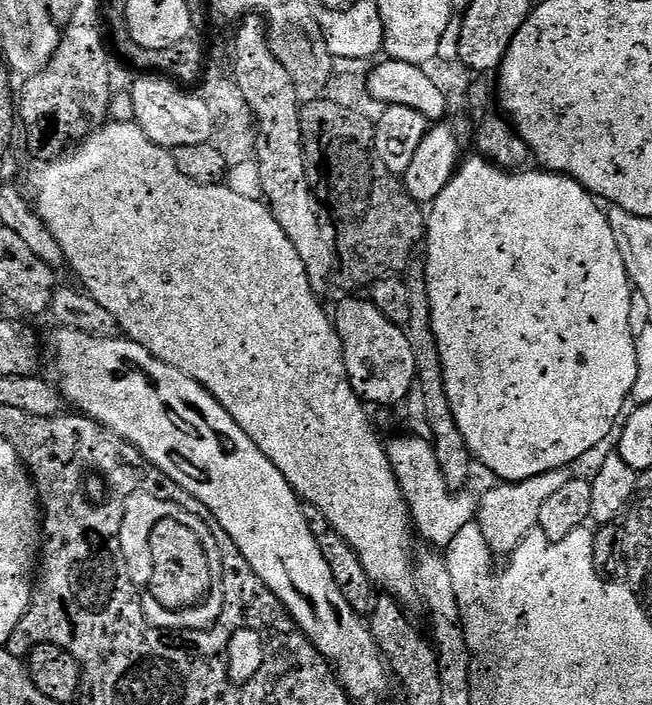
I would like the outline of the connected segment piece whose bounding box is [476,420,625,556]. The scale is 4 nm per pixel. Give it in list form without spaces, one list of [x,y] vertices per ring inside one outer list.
[[[619,420],[611,427],[611,433],[602,438],[593,449],[586,450],[586,453],[582,454],[580,459],[564,464],[558,470],[524,479],[520,483],[497,483],[488,493],[484,494],[478,508],[476,523],[482,530],[483,538],[493,555],[511,555],[529,533],[537,529],[540,510],[546,500],[551,498],[565,484],[580,479],[593,481],[600,473],[606,459],[619,449],[624,429],[623,421]]]

